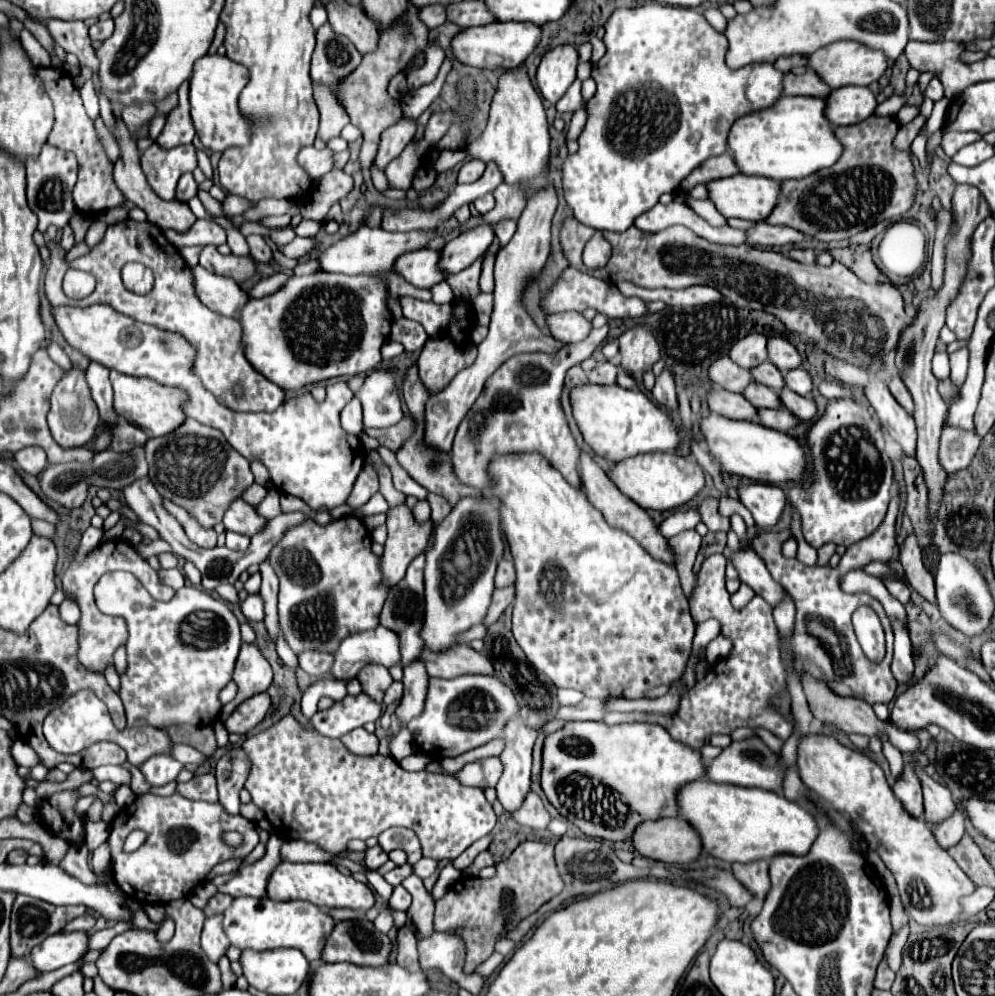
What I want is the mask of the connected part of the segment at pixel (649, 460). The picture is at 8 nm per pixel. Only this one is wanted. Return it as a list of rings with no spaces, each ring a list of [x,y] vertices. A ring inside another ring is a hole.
[[[644,453],[620,461],[610,473],[616,487],[642,509],[672,511],[690,503],[704,489],[704,471],[692,457],[682,457],[678,453]]]

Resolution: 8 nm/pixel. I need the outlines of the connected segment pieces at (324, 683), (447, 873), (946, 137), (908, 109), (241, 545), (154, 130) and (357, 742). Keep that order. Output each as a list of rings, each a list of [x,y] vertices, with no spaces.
[[[318,679],[314,681],[302,695],[302,713],[310,719],[316,713],[316,705],[322,697],[330,697],[334,701],[340,701],[348,695],[346,691],[346,681],[338,681],[338,679]]]
[[[448,863],[448,865],[440,871],[440,877],[438,877],[438,881],[436,881],[434,889],[432,889],[432,897],[434,897],[434,899],[440,899],[440,897],[446,893],[446,889],[448,889],[460,875],[462,875],[462,873],[456,871],[456,867],[454,867],[452,863]]]
[[[944,133],[941,138],[941,146],[944,152],[952,158],[964,145],[978,141],[978,133]]]
[[[904,105],[900,111],[898,111],[898,123],[900,125],[906,125],[906,123],[910,123],[908,119],[914,119],[916,115],[920,113],[920,107],[918,105]]]
[[[232,531],[226,533],[226,547],[228,547],[228,549],[234,549],[234,551],[246,551],[248,545],[250,545],[250,537],[240,535],[240,533],[232,533]]]
[[[157,113],[150,121],[149,132],[150,137],[154,139],[154,141],[158,138],[162,129],[165,126],[166,116],[163,114]]]
[[[364,727],[346,733],[346,737],[342,737],[342,743],[356,755],[374,755],[378,751],[376,735],[368,733]]]

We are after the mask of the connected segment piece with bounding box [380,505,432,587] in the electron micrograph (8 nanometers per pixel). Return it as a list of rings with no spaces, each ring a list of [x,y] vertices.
[[[406,505],[390,507],[386,515],[388,539],[380,557],[380,571],[382,583],[394,587],[404,577],[410,561],[424,551],[432,531],[432,521],[418,523]]]

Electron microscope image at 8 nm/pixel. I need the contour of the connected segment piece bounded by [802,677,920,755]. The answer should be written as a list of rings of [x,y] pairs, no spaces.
[[[804,677],[804,691],[806,691],[806,697],[808,697],[808,703],[810,703],[810,709],[814,713],[816,719],[824,721],[824,723],[832,723],[836,725],[840,731],[844,733],[858,733],[858,735],[866,735],[866,737],[878,737],[878,739],[888,739],[900,753],[904,755],[916,755],[920,753],[920,739],[910,733],[910,731],[904,731],[904,729],[898,729],[894,723],[890,721],[878,721],[874,709],[862,701],[862,699],[850,699],[850,697],[838,697],[834,693],[830,693],[830,689],[824,685],[824,683],[818,683],[810,677]]]

